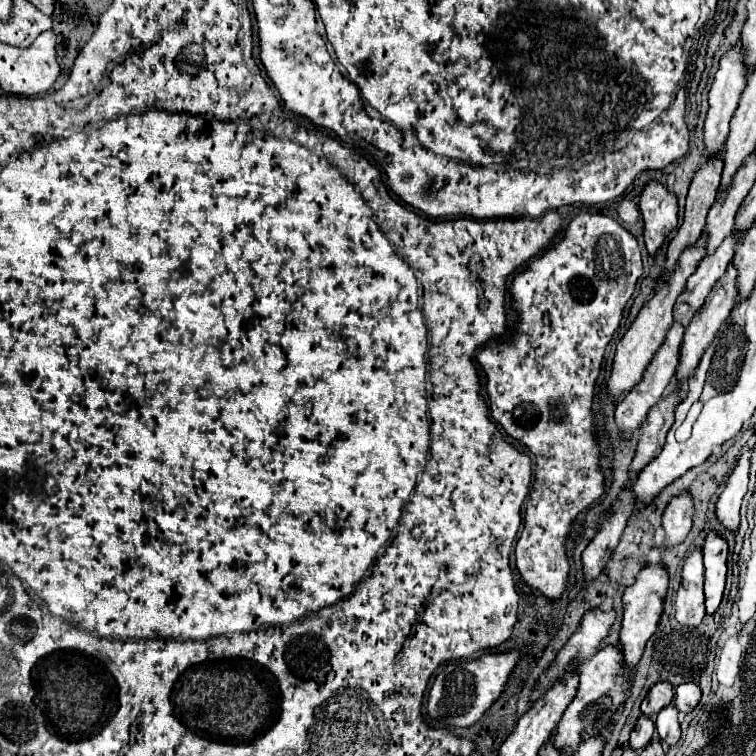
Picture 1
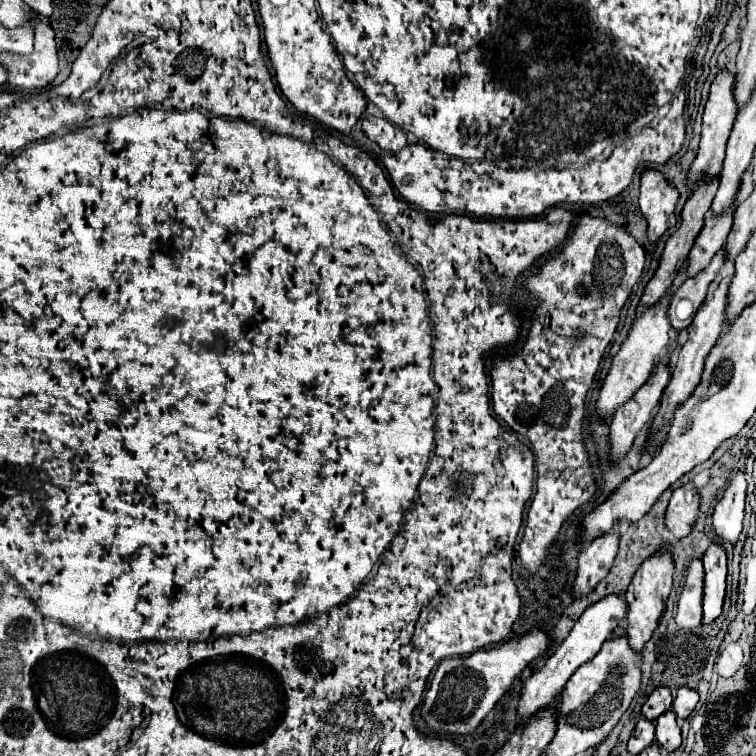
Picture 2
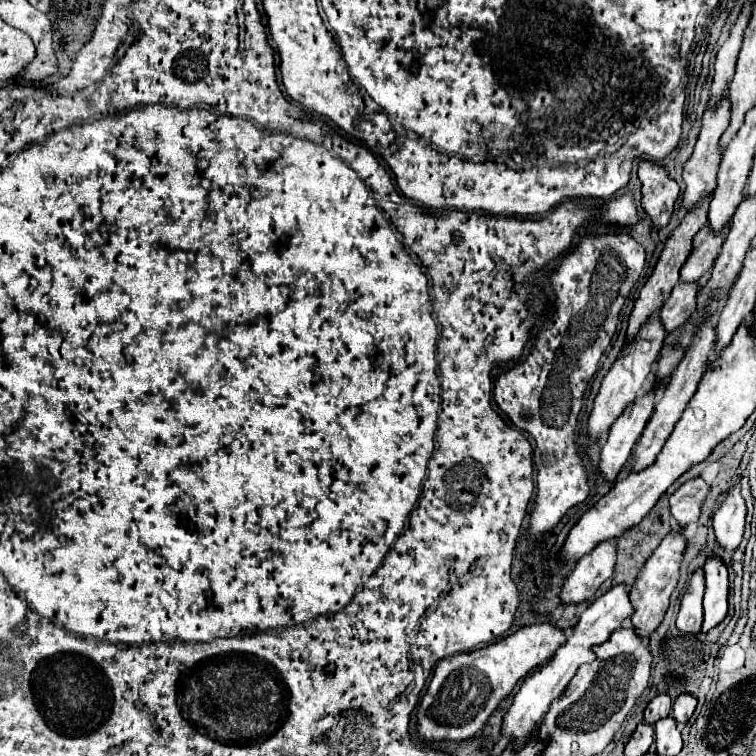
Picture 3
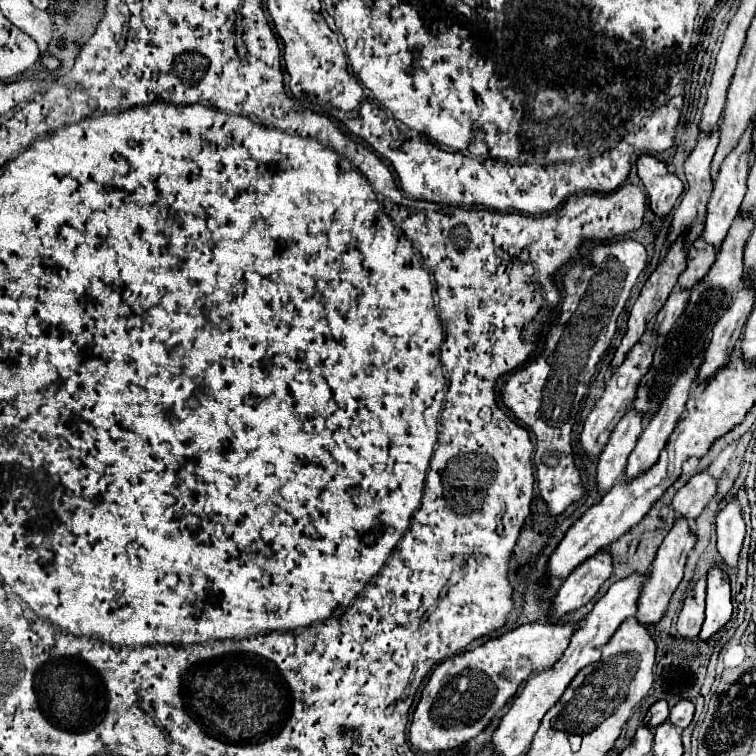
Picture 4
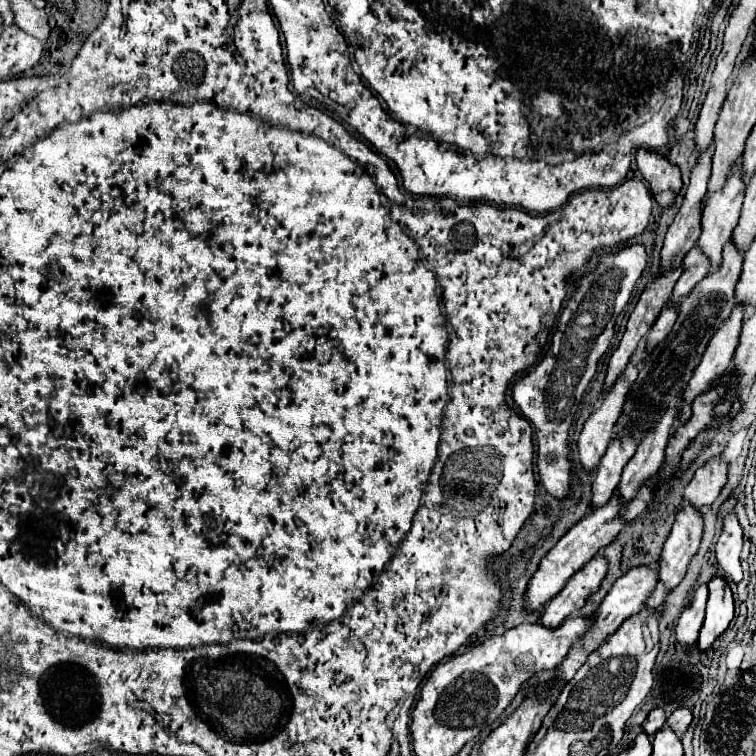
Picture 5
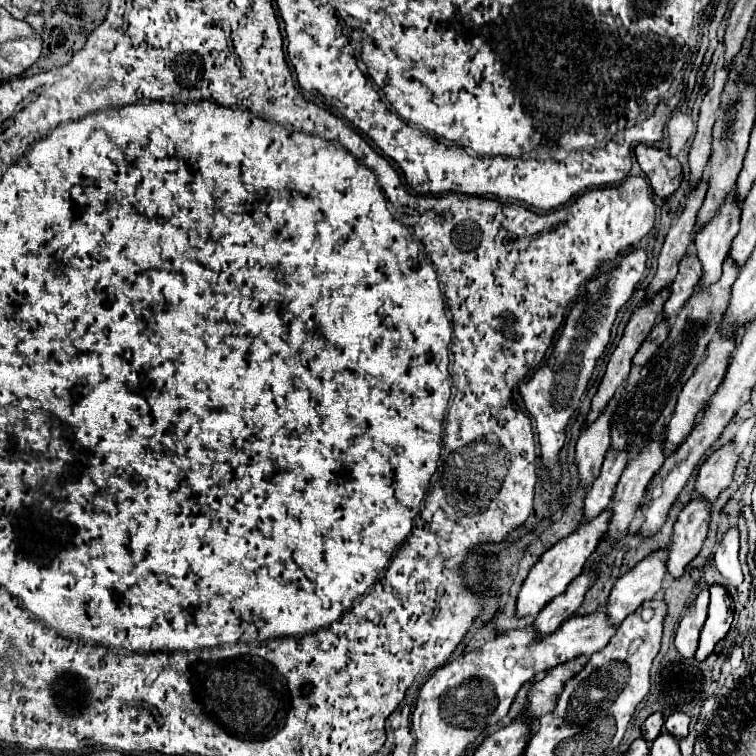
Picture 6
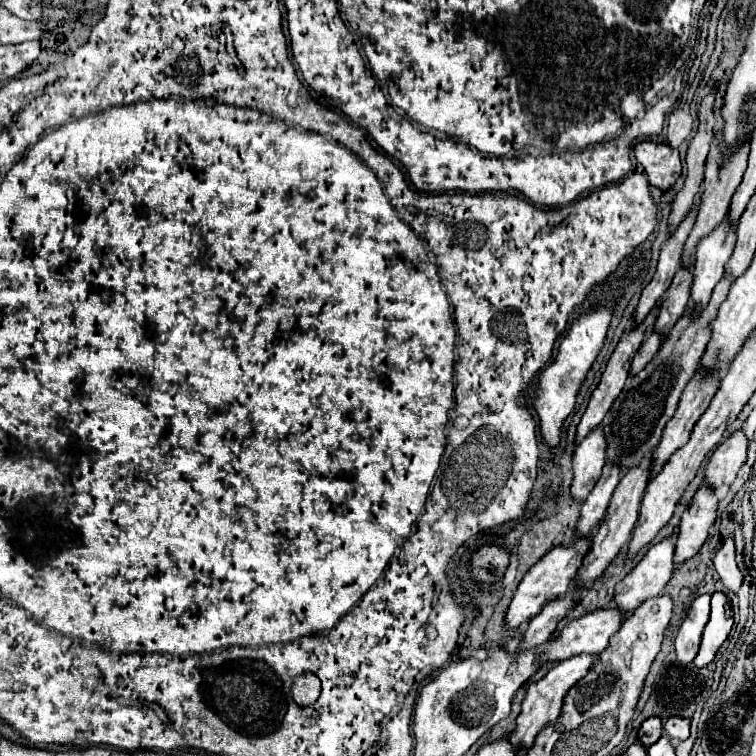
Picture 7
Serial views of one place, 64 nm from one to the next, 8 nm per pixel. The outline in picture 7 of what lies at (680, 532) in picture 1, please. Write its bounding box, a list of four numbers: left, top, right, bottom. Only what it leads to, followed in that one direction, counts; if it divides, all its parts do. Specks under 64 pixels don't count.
[706,428,750,488]

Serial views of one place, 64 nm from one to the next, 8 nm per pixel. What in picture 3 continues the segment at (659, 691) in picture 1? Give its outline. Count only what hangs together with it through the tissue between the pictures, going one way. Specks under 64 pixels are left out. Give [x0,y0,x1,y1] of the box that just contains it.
[644,694,672,724]

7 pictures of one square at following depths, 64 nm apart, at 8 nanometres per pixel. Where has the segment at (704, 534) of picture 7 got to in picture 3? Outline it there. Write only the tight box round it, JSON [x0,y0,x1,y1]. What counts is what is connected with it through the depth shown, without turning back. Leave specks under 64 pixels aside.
[630,530,688,638]

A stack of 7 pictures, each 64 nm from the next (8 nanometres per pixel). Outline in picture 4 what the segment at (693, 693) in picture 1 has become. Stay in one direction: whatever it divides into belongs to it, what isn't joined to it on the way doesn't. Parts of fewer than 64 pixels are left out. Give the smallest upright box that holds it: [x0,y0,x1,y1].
[668,700,694,728]

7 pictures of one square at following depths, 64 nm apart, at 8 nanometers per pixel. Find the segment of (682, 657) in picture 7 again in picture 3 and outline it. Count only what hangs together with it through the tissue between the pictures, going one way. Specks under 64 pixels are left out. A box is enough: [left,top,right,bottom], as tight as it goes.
[676,570,704,634]

